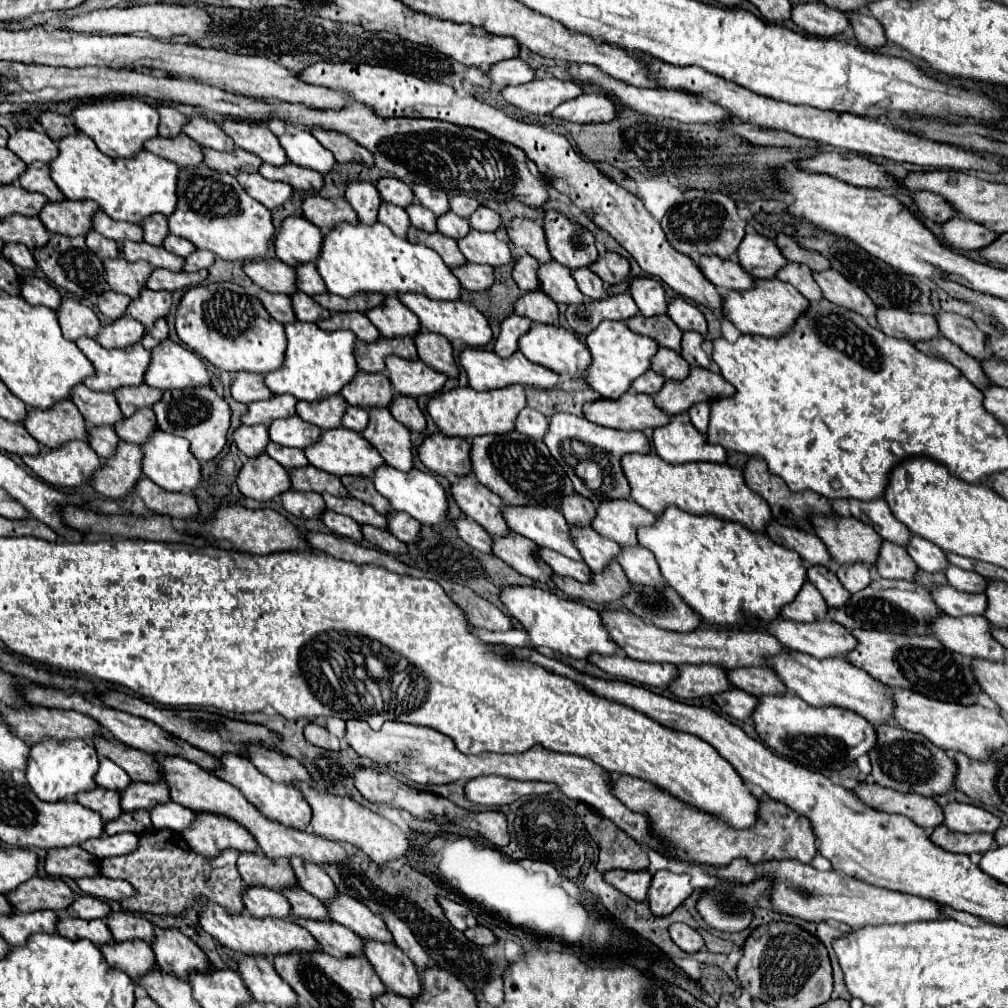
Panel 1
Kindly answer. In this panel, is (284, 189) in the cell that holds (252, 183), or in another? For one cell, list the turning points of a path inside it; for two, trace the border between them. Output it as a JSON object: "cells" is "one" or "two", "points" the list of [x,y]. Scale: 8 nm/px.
{"cells":"one","points":[[267,192]]}

